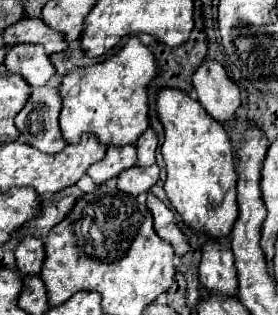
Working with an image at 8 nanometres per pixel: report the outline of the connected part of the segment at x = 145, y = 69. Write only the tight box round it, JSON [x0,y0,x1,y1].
[58,36,156,144]

